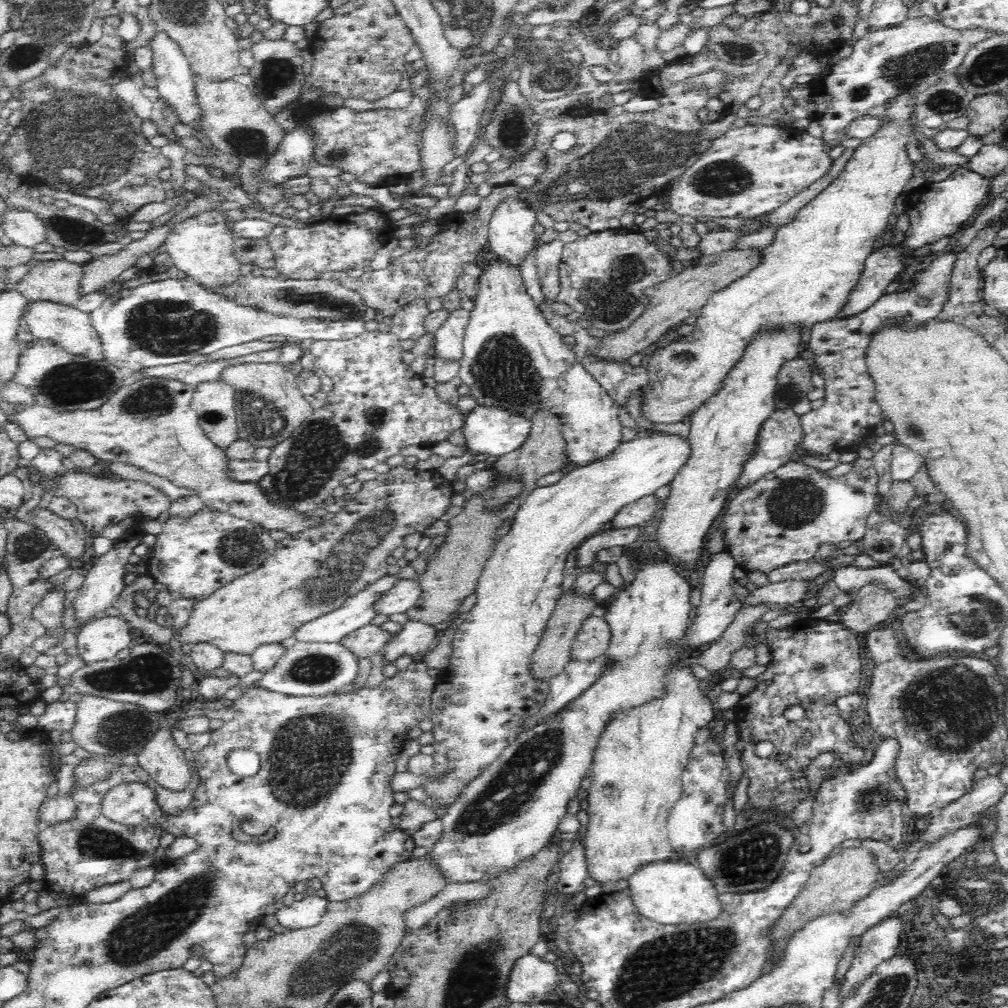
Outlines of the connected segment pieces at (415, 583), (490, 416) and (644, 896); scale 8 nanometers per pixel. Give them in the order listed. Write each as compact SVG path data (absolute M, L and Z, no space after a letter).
M403 579L396 582L396 586L376 602L378 613L386 616L405 613L422 598L424 588L418 579Z
M477 405L465 416L462 432L466 438L467 448L475 456L502 456L522 446L532 429L531 418L522 416L512 409L498 407L498 405Z
M652 861L640 865L627 879L627 889L638 912L651 921L665 924L692 924L707 921L721 911L718 894L696 863Z

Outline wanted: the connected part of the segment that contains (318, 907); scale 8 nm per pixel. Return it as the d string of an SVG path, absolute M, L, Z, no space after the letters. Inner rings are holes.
M307 896L300 902L292 902L275 913L275 916L284 928L300 930L317 925L326 914L329 901L320 896Z

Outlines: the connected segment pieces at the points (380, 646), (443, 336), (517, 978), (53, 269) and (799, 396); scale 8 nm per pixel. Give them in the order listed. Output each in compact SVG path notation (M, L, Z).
M370 624L358 628L353 634L341 641L358 658L370 658L376 652L382 651L391 641L391 634L382 626Z
M462 306L449 311L446 320L435 332L432 351L437 357L461 360L463 338L470 313Z
M526 953L518 958L508 980L508 1001L544 1002L552 992L559 992L563 971L559 962L548 962L540 956Z
M43 260L30 266L15 285L26 300L49 300L74 305L82 297L83 265L68 260Z
M801 357L787 360L777 374L774 406L776 409L793 407L796 402L804 400L812 385L812 368Z

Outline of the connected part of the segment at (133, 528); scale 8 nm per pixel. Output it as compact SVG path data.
M148 513L128 515L127 517L132 522L130 522L130 526L128 526L126 532L122 536L114 538L112 540L112 548L106 554L100 555L94 565L84 572L85 580L73 602L78 629L83 627L87 622L104 617L105 611L112 607L112 604L115 604L120 592L126 586L123 580L124 574L126 574L126 569L124 568L130 564L128 558L133 553L132 550L142 544L142 536L148 534L146 528L144 528L144 522L153 519Z

